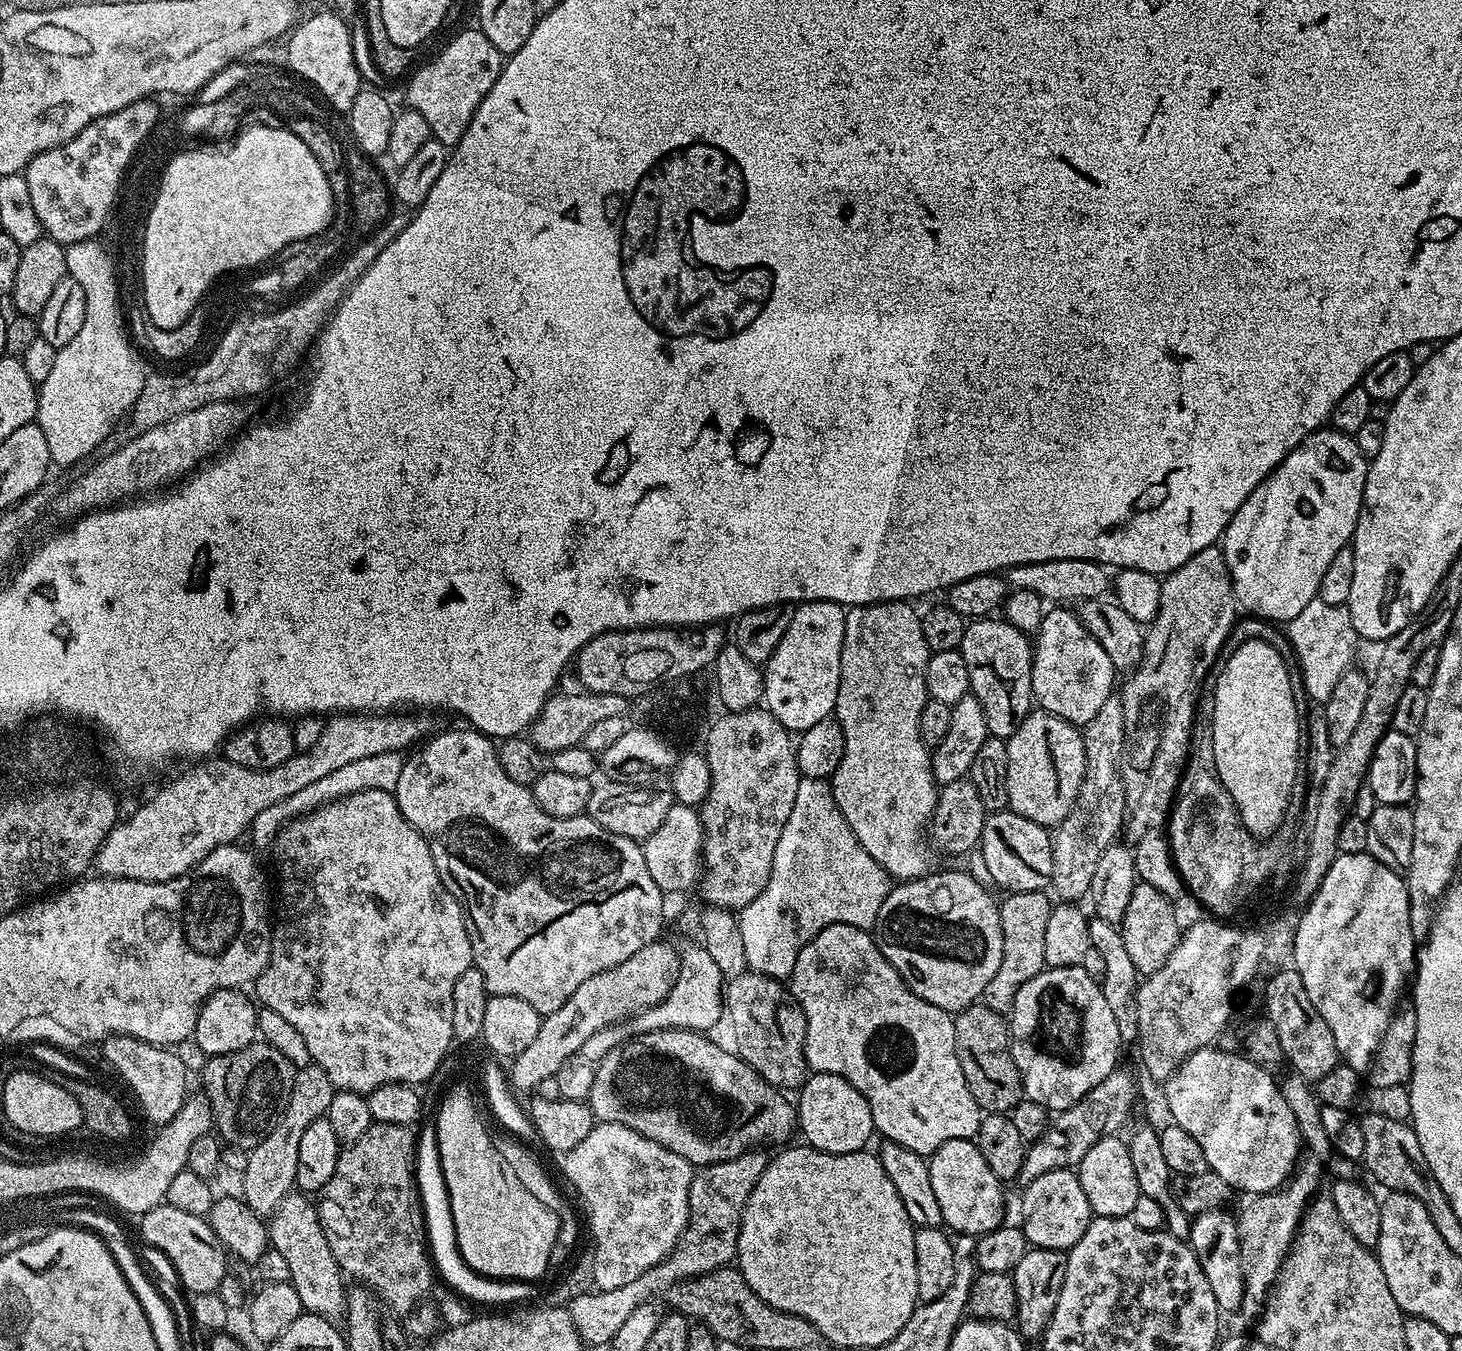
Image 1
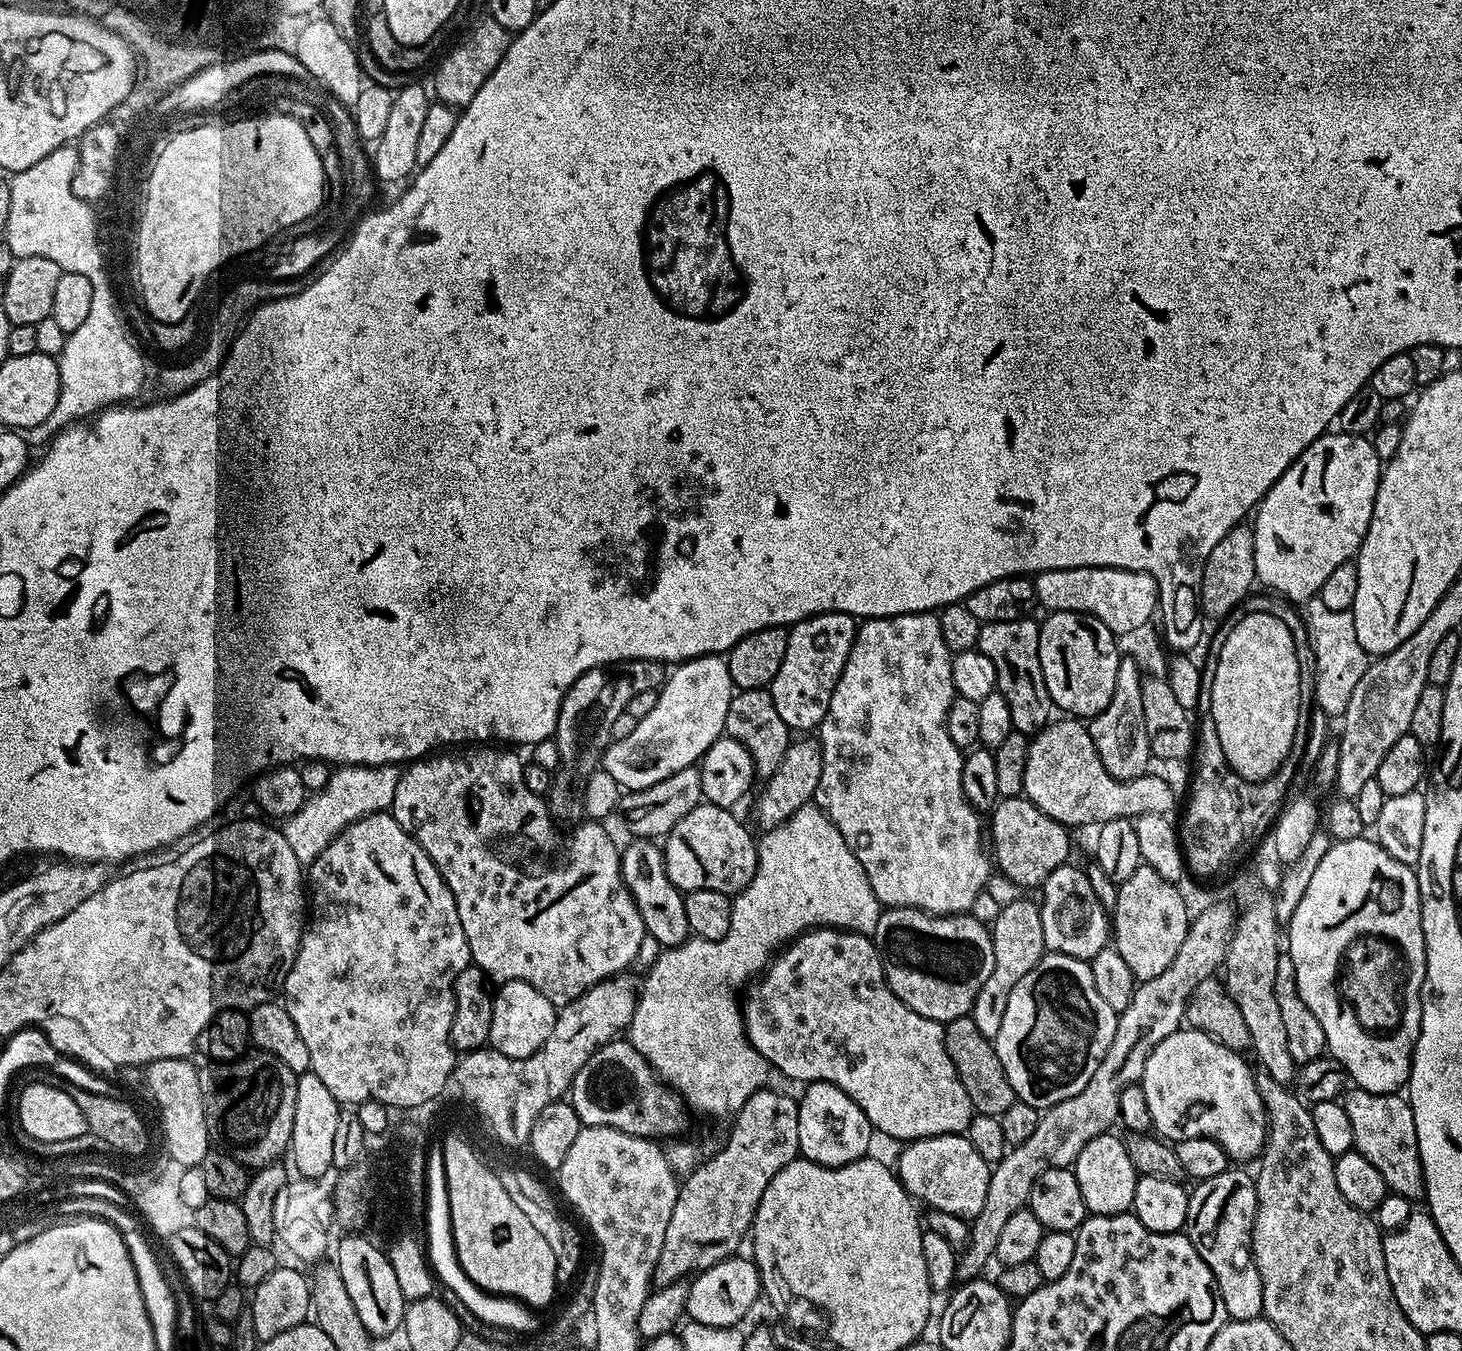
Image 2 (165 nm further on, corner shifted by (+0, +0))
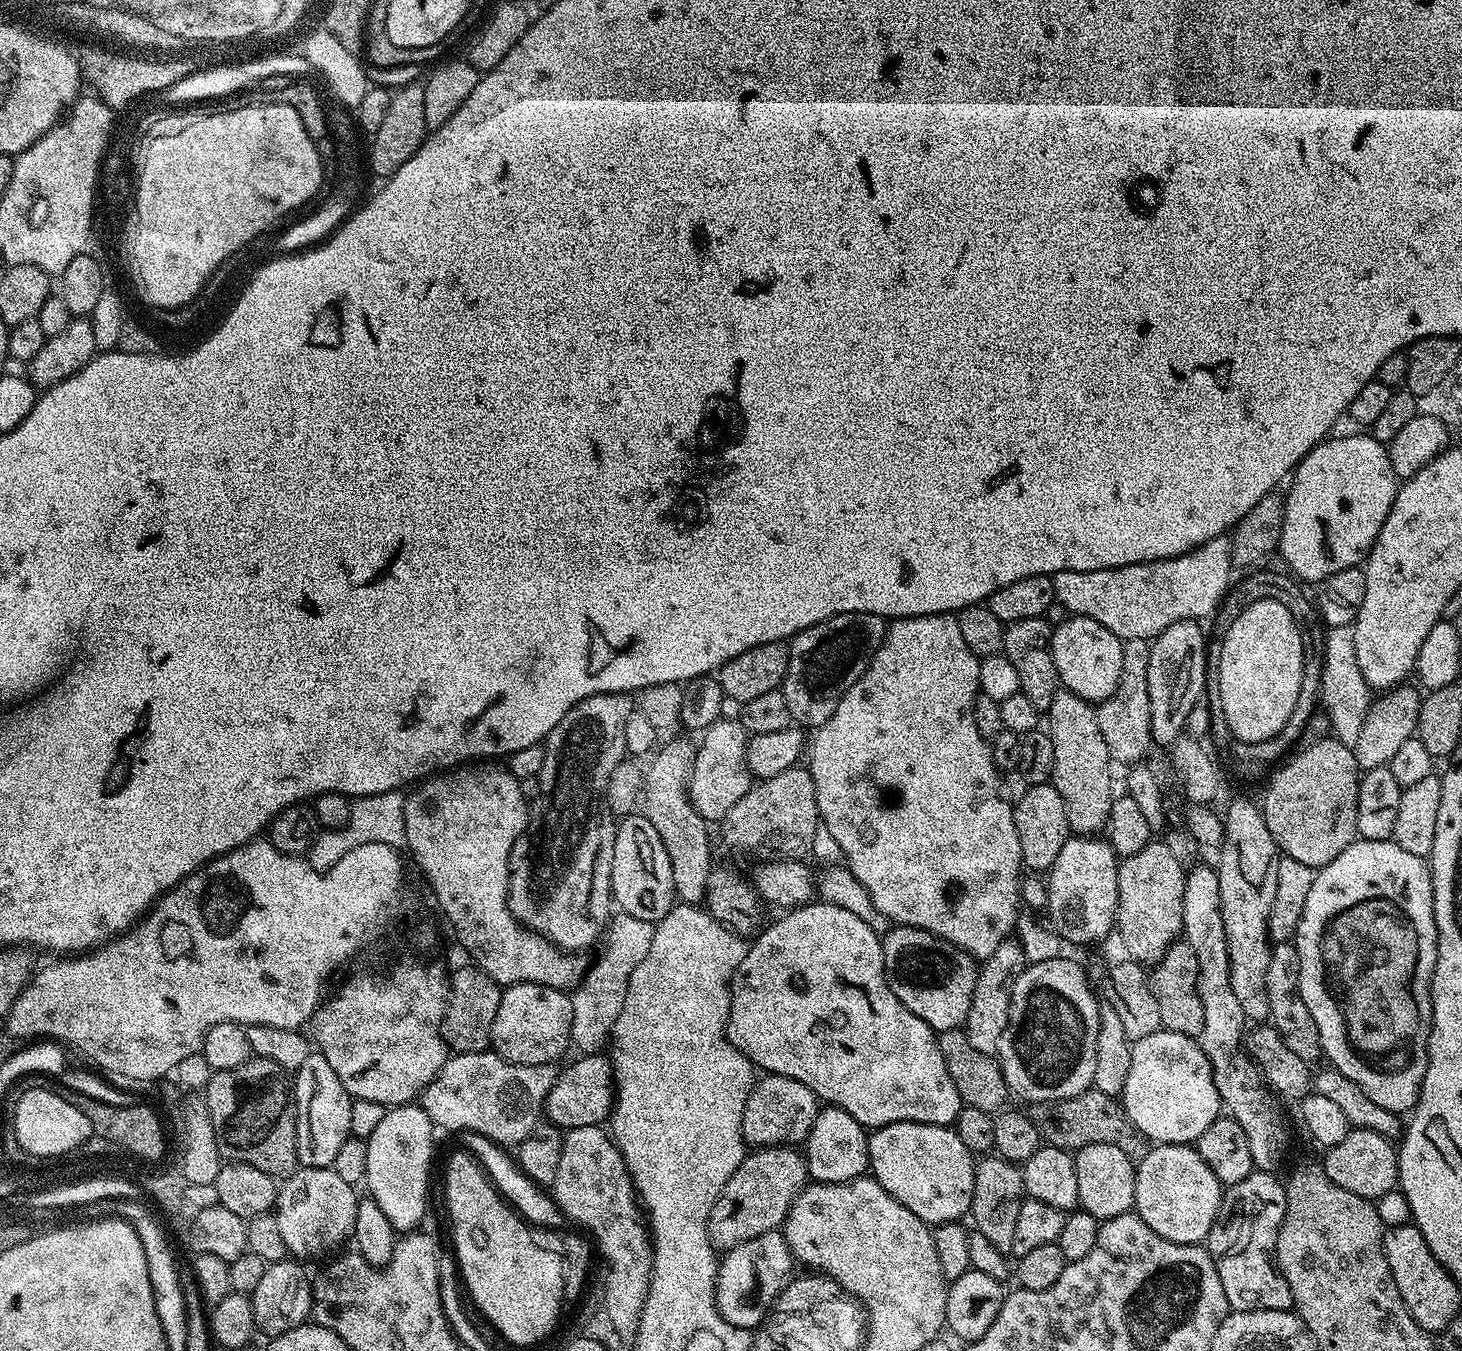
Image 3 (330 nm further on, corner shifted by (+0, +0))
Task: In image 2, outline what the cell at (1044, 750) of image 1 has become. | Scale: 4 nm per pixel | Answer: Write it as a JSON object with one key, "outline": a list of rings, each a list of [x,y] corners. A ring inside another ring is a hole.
{"outline":[[[1076,718],[1060,719],[1064,720],[1057,719],[1035,733],[1028,745],[1023,795],[1042,814],[1072,830],[1083,824],[1099,826],[1111,820],[1132,820],[1142,814],[1172,814],[1176,792],[1162,777],[1145,774],[1133,780],[1116,780],[1102,766],[1087,727]]]}

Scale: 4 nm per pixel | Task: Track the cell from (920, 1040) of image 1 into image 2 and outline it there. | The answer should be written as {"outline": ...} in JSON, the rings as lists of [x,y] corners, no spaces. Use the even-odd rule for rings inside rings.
{"outline":[[[814,928],[802,936],[797,936],[769,963],[763,975],[747,989],[746,999],[742,1004],[742,1015],[744,1030],[748,1033],[748,1041],[755,1046],[758,1054],[762,1054],[762,1058],[768,1060],[769,1065],[775,1071],[777,1068],[782,1075],[789,1076],[792,1080],[804,1080],[803,1082],[825,1080],[838,1086],[838,1090],[842,1090],[850,1098],[854,1098],[854,1102],[858,1102],[858,1106],[866,1114],[866,1118],[879,1135],[881,1132],[882,1135],[889,1136],[892,1140],[911,1142],[931,1136],[955,1136],[967,1133],[974,1109],[966,1094],[966,1086],[962,1086],[962,1082],[954,1070],[954,1062],[950,1062],[950,1058],[946,1054],[944,1025],[937,1020],[922,1018],[922,1014],[910,1010],[910,1006],[906,1006],[906,1002],[902,1002],[902,998],[898,998],[898,994],[894,994],[894,990],[890,990],[888,979],[884,973],[884,964],[880,960],[875,943],[869,937],[842,928]]]}

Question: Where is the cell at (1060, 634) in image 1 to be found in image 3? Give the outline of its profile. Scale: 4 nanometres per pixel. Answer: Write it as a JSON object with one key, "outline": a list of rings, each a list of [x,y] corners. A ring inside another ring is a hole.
{"outline":[[[1069,615],[1060,625],[1053,627],[1050,637],[1050,651],[1059,683],[1093,706],[1101,704],[1114,694],[1114,690],[1118,690],[1118,682],[1122,678],[1123,649],[1123,640],[1106,630],[1102,622],[1085,616]]]}

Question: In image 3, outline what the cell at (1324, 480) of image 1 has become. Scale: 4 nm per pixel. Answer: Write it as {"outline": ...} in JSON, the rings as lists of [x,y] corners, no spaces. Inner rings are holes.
{"outline":[[[1371,434],[1335,436],[1321,440],[1300,459],[1291,473],[1288,492],[1284,496],[1278,556],[1288,563],[1287,571],[1301,581],[1319,582],[1330,574],[1338,574],[1338,570],[1363,565],[1382,530],[1382,522],[1386,522],[1386,514],[1390,514],[1390,506],[1394,506],[1398,481],[1394,466],[1390,466],[1387,447],[1379,444]]]}

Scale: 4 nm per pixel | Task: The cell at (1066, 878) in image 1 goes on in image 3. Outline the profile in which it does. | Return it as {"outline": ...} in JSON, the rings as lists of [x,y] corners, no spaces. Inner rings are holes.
{"outline":[[[1125,640],[1122,650],[1122,678],[1118,690],[1101,704],[1095,705],[1098,727],[1109,747],[1111,759],[1118,765],[1136,766],[1154,748],[1150,726],[1150,689],[1146,687],[1146,669],[1150,667],[1151,643],[1147,640]]]}

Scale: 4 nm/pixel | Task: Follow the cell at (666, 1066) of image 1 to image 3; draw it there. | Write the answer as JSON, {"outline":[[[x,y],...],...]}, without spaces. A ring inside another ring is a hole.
{"outline":[[[584,1054],[557,1075],[554,1086],[544,1103],[543,1115],[547,1123],[561,1130],[578,1126],[603,1125],[611,1117],[614,1103],[612,1062],[604,1054]]]}

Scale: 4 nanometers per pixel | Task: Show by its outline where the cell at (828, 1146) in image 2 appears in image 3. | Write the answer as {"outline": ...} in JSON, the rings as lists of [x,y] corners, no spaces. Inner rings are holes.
{"outline":[[[831,1106],[821,1107],[818,1118],[808,1139],[802,1145],[805,1160],[808,1161],[808,1175],[818,1184],[850,1182],[869,1171],[868,1137],[864,1125],[860,1124],[846,1110]]]}

